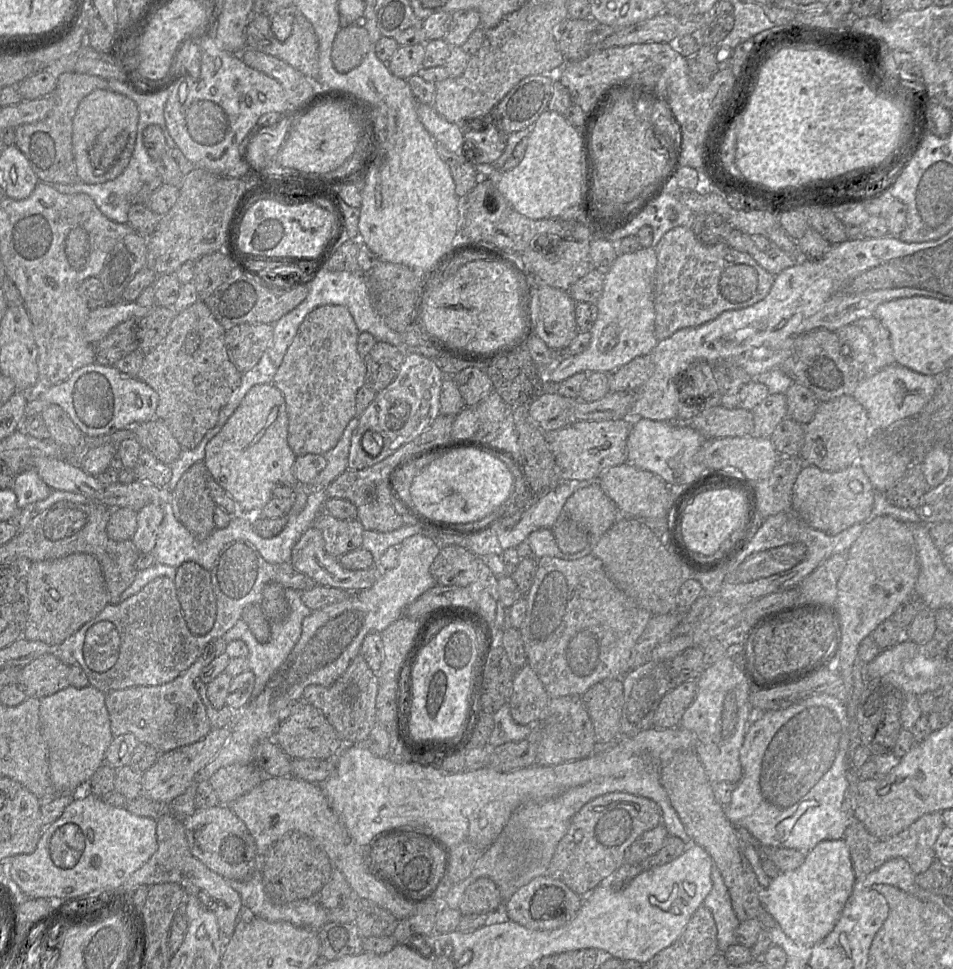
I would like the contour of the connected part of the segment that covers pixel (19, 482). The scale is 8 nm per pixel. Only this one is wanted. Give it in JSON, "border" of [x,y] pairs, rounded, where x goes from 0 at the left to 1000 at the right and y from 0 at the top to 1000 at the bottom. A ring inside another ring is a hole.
{"border":[[[30,483],[17,491],[14,507],[18,522],[23,525],[48,515],[56,506],[42,493],[37,483]]]}

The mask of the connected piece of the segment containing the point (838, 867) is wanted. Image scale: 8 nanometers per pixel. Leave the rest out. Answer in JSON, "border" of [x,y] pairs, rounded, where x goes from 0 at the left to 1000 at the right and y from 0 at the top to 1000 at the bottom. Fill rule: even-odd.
{"border":[[[885,866],[859,869],[834,898],[820,899],[800,918],[800,936],[812,947],[823,963],[842,976],[853,976],[876,957],[898,906],[890,873]]]}

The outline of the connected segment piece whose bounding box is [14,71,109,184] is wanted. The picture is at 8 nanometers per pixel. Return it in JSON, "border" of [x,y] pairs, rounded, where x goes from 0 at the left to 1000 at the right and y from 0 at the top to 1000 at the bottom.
{"border":[[[60,74],[59,91],[55,98],[58,108],[49,120],[16,132],[16,150],[29,165],[42,188],[78,190],[83,187],[77,162],[76,130],[81,111],[88,100],[102,92],[113,92],[113,84],[101,77],[83,74]]]}

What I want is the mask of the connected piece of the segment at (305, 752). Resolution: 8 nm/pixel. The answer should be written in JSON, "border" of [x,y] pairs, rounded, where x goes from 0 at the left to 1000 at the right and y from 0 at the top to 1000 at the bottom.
{"border":[[[316,722],[305,727],[304,738],[294,746],[285,764],[306,783],[352,783],[363,770],[340,737]]]}

